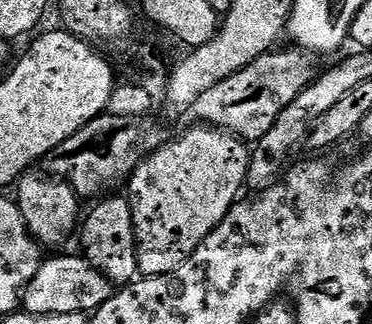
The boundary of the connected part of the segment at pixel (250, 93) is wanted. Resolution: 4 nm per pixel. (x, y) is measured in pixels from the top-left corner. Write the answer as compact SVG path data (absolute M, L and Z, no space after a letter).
M274 49L269 54L251 61L239 73L219 81L215 89L207 89L195 101L191 108L191 115L194 115L196 122L210 127L219 127L223 131L236 135L239 139L256 141L264 137L267 129L275 125L275 117L307 89L319 74L319 67L313 64L314 56L310 52L300 49L293 51L281 51Z

